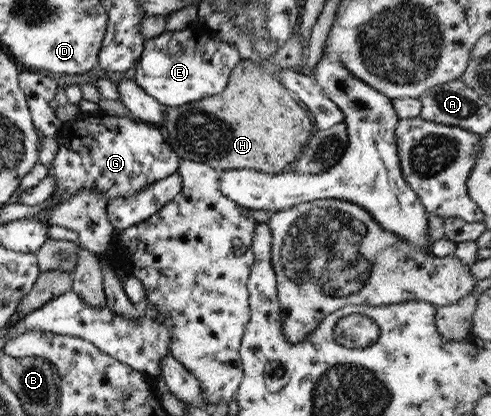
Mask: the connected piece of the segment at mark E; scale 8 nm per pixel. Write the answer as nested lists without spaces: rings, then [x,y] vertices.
[[[193,25],[182,30],[159,33],[143,44],[134,65],[134,81],[138,87],[154,97],[166,108],[180,107],[196,99],[216,95],[224,89],[228,73],[240,60],[236,47],[208,35],[202,26]]]

